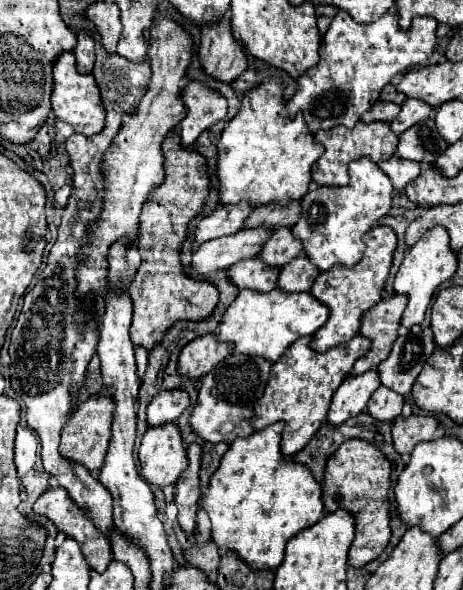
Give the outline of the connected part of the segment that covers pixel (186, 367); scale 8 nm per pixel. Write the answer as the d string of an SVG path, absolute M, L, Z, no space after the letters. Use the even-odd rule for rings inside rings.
M206 334L190 344L184 346L180 360L178 360L178 372L186 378L202 378L208 374L218 362L226 360L234 352L234 346L220 344L214 334Z

